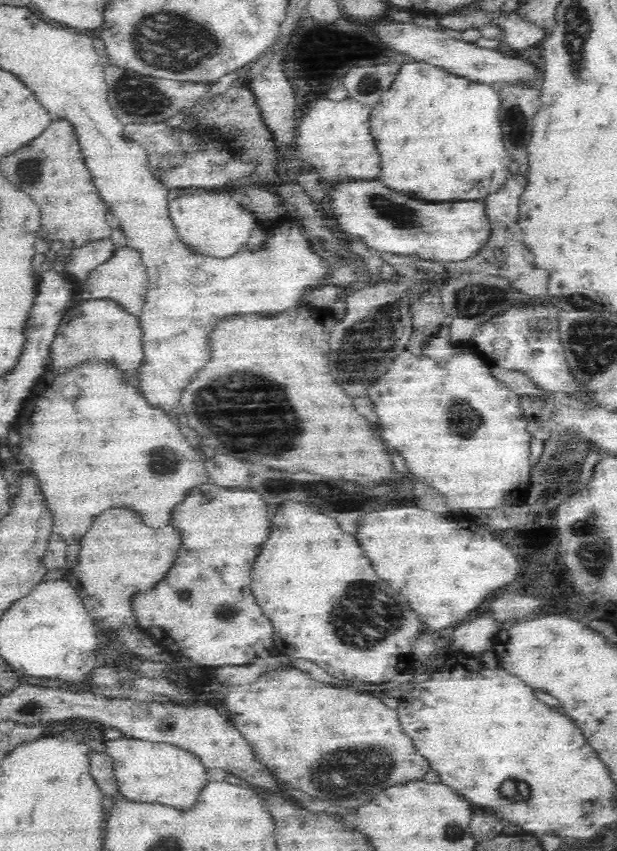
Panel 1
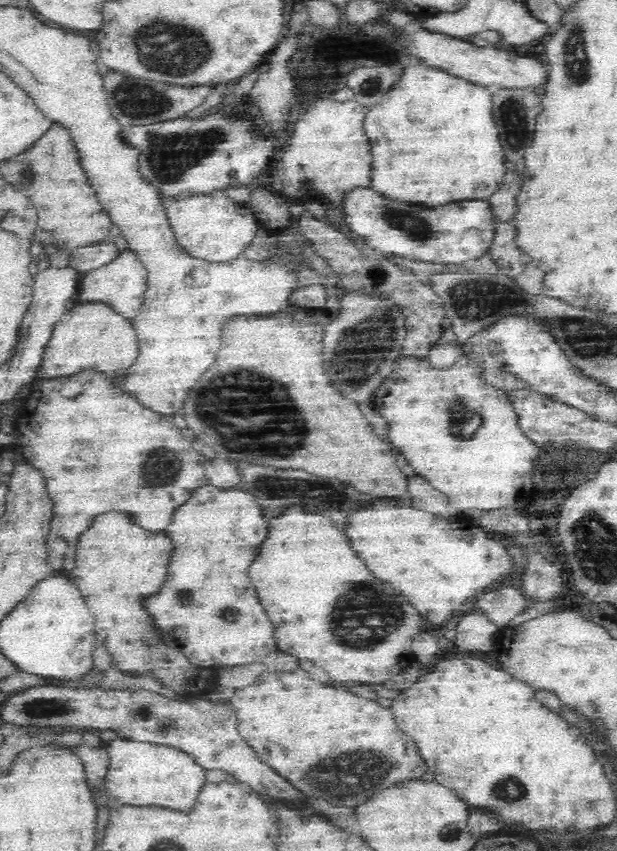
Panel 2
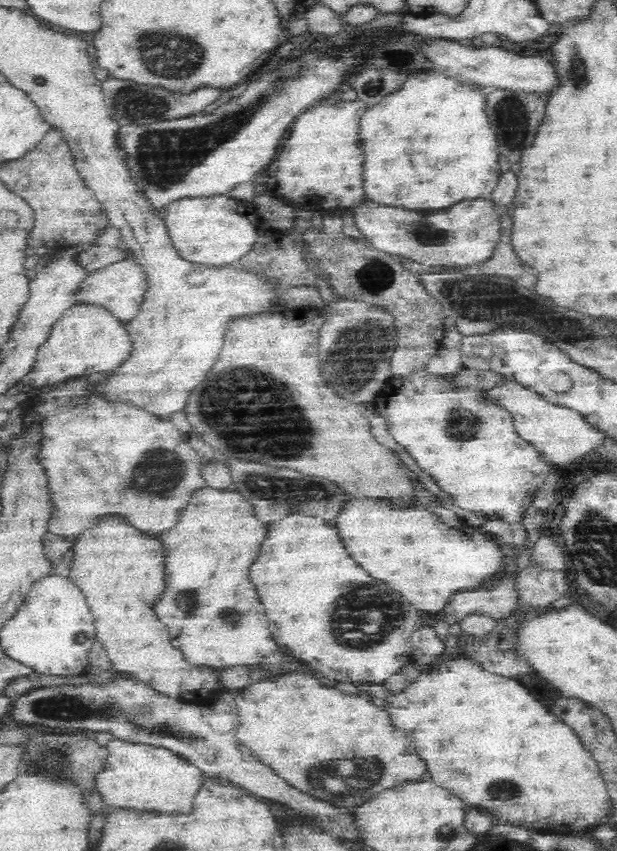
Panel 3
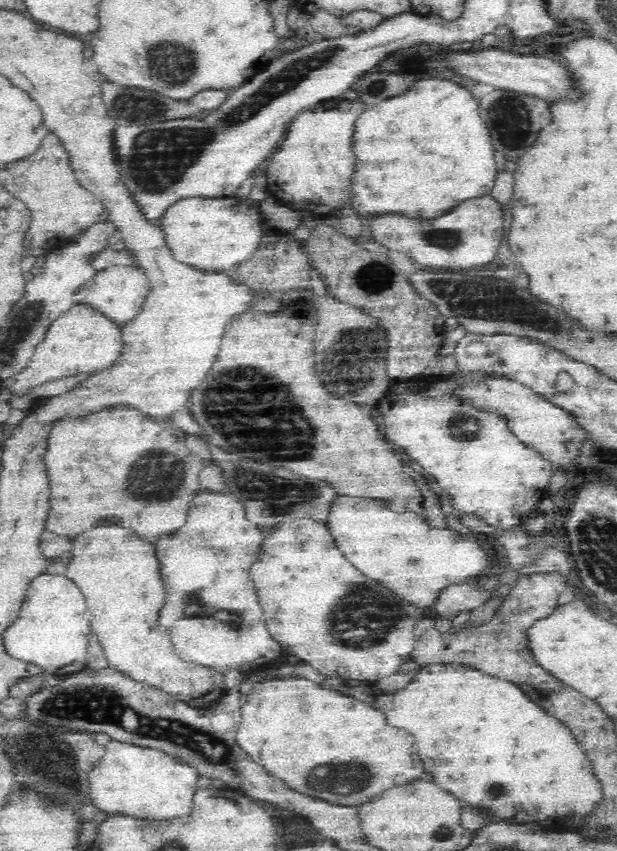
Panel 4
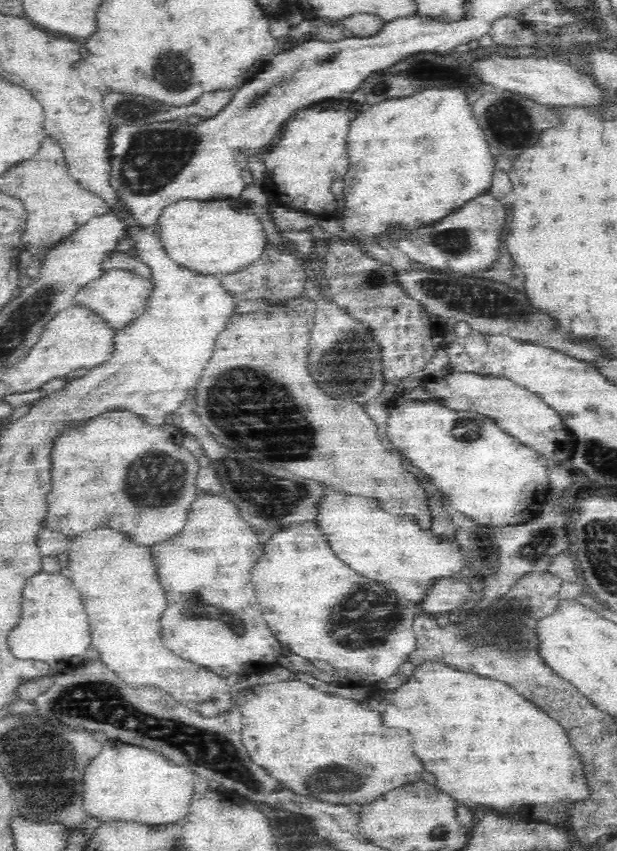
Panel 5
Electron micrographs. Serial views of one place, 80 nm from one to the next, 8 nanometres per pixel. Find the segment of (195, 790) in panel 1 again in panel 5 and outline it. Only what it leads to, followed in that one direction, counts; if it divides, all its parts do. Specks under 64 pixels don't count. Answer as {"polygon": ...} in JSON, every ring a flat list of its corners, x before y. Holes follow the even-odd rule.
{"polygon":[[119,740,109,741,86,765,82,810,98,822,174,824,188,814,195,781,190,768,172,764,159,752]]}

